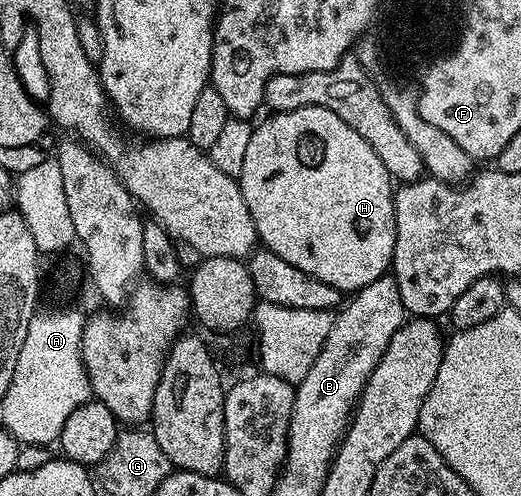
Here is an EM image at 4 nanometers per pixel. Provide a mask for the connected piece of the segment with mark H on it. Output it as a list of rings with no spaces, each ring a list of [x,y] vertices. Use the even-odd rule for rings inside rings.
[[[323,106],[278,112],[268,118],[254,127],[239,177],[258,241],[283,262],[291,262],[295,270],[303,270],[303,274],[311,274],[311,278],[319,278],[343,294],[357,292],[386,275],[395,250],[395,184],[379,162],[379,154],[339,114]]]

